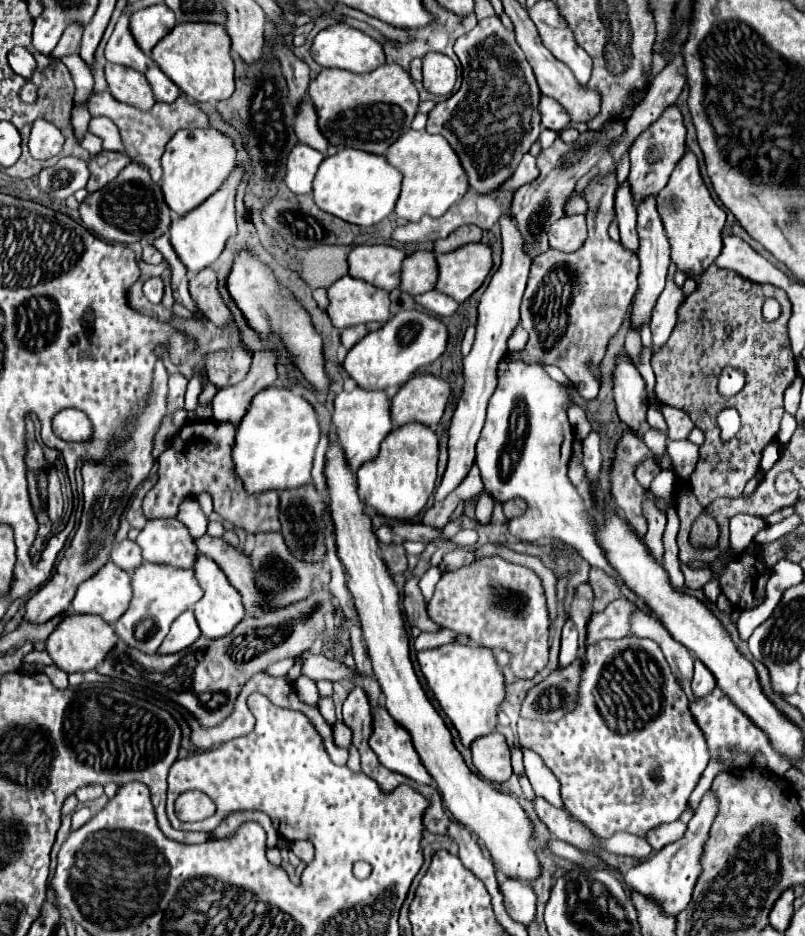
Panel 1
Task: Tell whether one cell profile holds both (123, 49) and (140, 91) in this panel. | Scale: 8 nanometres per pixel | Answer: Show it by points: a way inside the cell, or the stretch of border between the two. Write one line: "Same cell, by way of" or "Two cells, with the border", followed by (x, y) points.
Two cells, with the border (107, 62), (119, 64), (120, 66), (127, 66), (128, 68), (131, 68), (132, 70), (139, 72), (140, 74), (146, 75)

